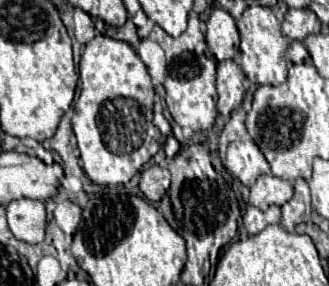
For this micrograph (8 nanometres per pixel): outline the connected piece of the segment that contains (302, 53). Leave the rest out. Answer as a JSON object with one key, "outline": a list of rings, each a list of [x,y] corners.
{"outline":[[[293,41],[287,49],[287,57],[293,61],[293,63],[309,63],[309,53],[307,49],[303,47],[301,41]]]}

